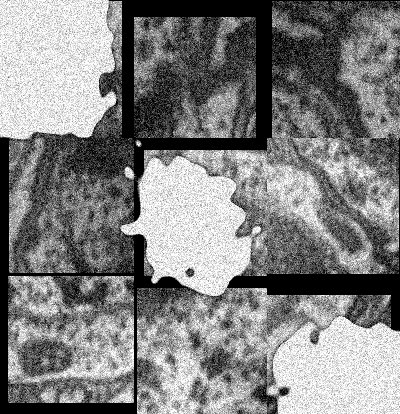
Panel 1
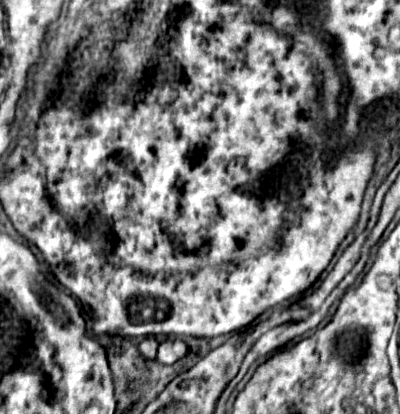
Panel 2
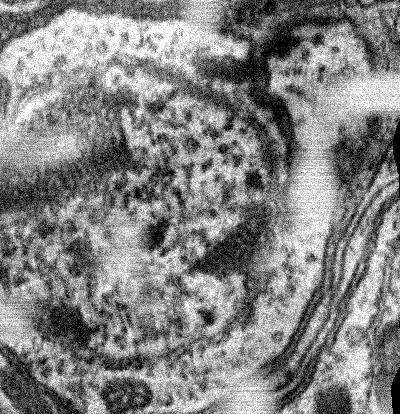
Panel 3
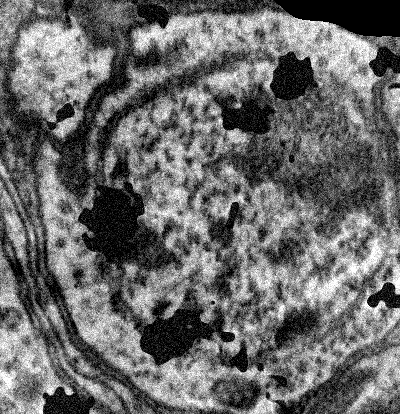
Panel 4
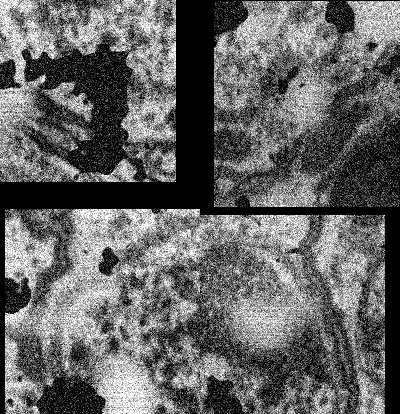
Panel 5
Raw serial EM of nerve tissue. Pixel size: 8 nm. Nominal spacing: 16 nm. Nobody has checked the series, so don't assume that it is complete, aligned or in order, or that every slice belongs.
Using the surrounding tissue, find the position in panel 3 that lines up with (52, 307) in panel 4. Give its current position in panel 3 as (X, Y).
(314, 322)

